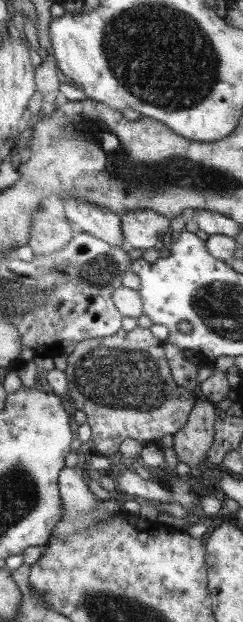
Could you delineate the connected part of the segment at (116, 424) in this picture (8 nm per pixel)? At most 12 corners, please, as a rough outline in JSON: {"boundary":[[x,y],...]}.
{"boundary":[[148,328],[67,355],[94,454],[180,432],[201,398]]}

